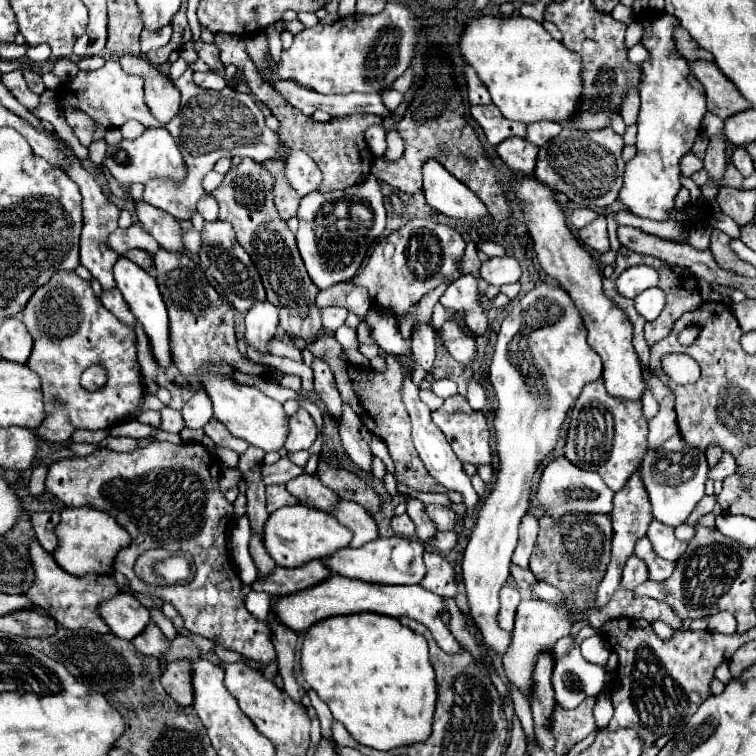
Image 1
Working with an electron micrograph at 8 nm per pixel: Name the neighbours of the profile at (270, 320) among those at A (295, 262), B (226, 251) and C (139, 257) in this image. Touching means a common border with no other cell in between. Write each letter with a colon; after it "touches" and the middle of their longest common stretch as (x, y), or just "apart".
A: touches (277, 309)
B: touches (253, 304)
C: apart

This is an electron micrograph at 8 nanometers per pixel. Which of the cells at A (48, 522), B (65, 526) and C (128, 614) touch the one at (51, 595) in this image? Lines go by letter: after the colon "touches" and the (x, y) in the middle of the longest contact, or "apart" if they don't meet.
A: touches (42, 547)
B: touches (73, 574)
C: touches (100, 613)

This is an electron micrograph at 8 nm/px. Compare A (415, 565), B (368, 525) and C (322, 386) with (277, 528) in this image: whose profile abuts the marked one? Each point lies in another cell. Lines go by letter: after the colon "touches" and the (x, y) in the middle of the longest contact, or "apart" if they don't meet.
A: touches (336, 552)
B: touches (344, 526)
C: apart

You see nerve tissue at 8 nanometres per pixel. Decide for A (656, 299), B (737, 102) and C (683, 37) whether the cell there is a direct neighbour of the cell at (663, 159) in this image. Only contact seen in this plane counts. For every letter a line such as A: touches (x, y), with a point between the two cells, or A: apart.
A: apart
B: touches (705, 95)
C: touches (676, 46)

